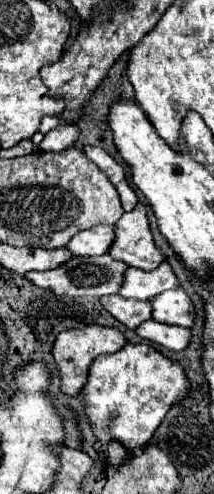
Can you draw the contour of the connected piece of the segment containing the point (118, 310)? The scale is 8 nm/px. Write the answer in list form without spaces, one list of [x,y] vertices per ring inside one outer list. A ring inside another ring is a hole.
[[[103,296],[101,304],[127,328],[137,328],[139,324],[151,320],[151,302],[141,300],[127,300],[121,296]]]

